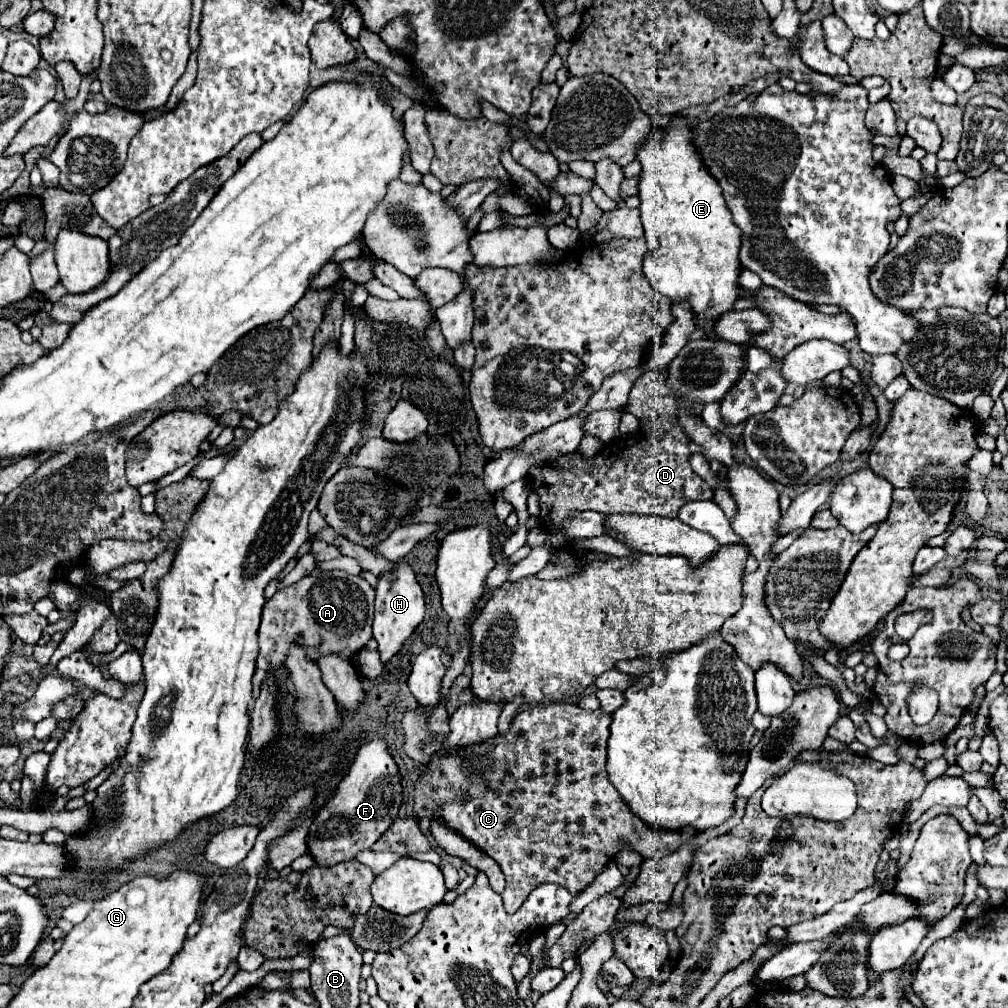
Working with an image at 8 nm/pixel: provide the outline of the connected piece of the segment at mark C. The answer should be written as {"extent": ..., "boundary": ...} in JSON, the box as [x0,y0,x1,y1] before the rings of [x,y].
{"extent":[414,703,680,913],"boundary":[[[554,703],[554,705],[548,705],[548,707],[534,707],[530,711],[522,711],[512,721],[510,731],[506,735],[496,735],[488,743],[480,743],[476,747],[462,747],[462,749],[454,751],[452,755],[444,755],[444,757],[434,755],[430,759],[430,765],[420,775],[420,779],[416,783],[414,813],[420,819],[422,817],[432,817],[434,813],[440,813],[442,819],[444,819],[444,823],[448,827],[452,827],[454,831],[458,831],[460,835],[464,835],[466,839],[470,839],[476,847],[480,847],[482,851],[486,851],[500,865],[500,869],[502,869],[502,873],[506,877],[506,887],[502,891],[506,913],[516,913],[518,907],[528,899],[528,895],[532,893],[532,889],[536,885],[542,885],[542,883],[562,885],[562,887],[566,887],[576,897],[616,857],[616,853],[620,851],[620,843],[624,847],[632,847],[644,859],[662,859],[662,857],[668,857],[672,851],[676,851],[680,847],[680,833],[678,831],[664,831],[664,833],[654,831],[642,819],[638,819],[636,815],[632,815],[630,807],[626,807],[626,803],[620,797],[620,793],[612,787],[612,783],[608,779],[608,773],[606,773],[606,743],[608,743],[608,735],[610,735],[610,723],[612,723],[612,715],[606,713],[606,711],[602,711],[602,709],[598,709],[598,711],[586,711],[586,709],[578,707],[578,705],[564,705],[564,703]]]}

